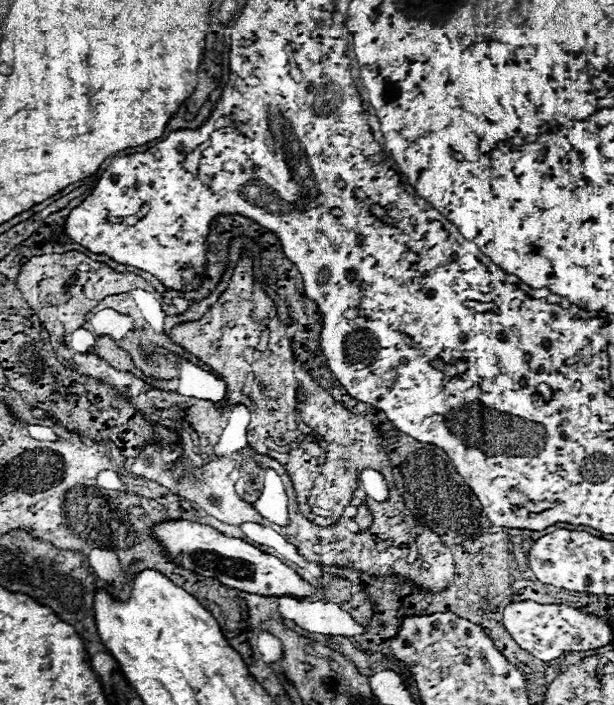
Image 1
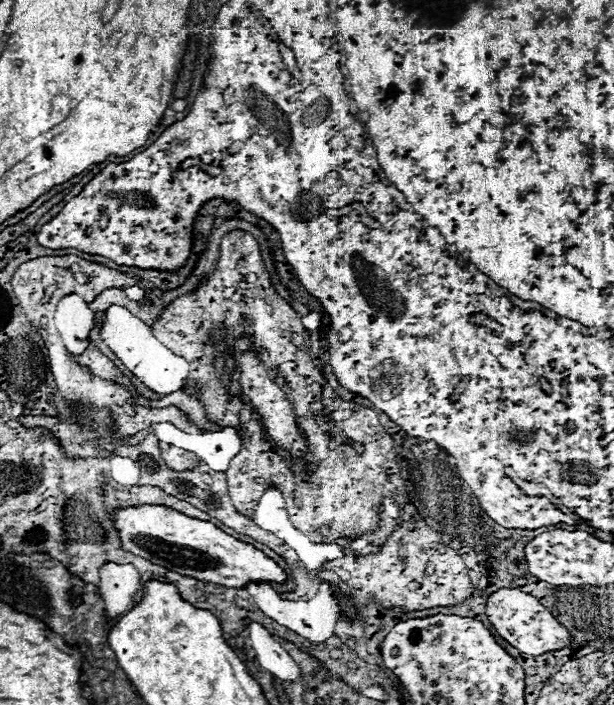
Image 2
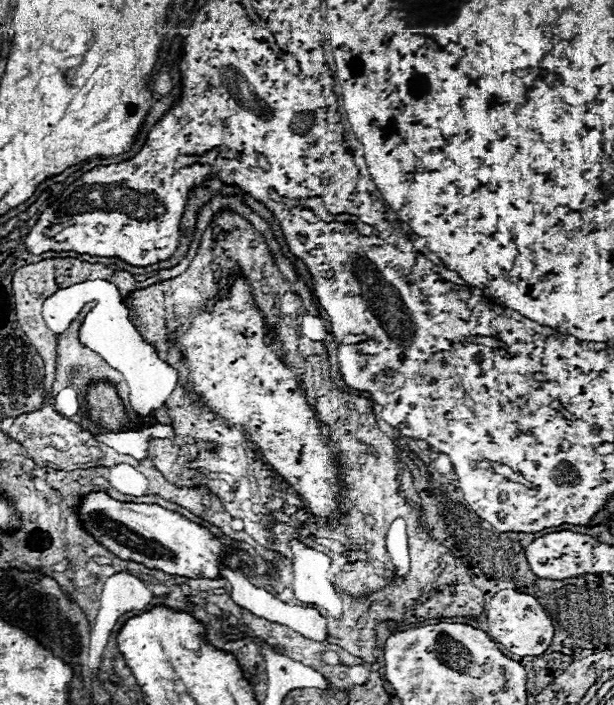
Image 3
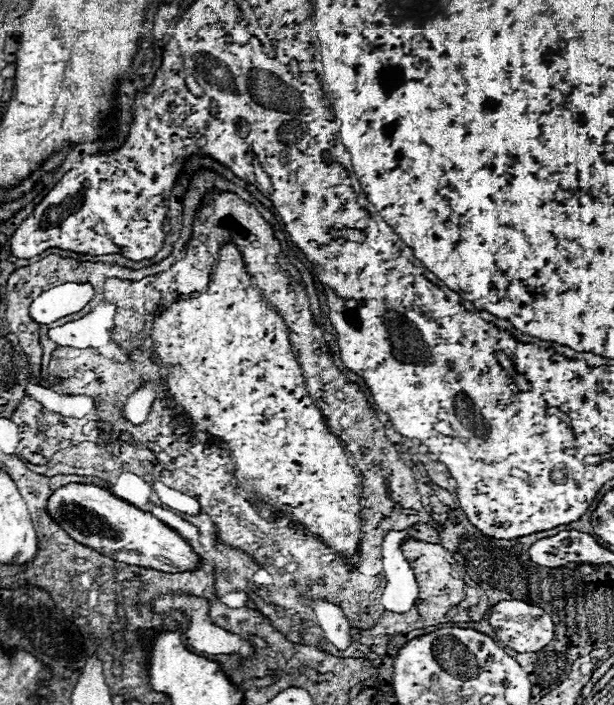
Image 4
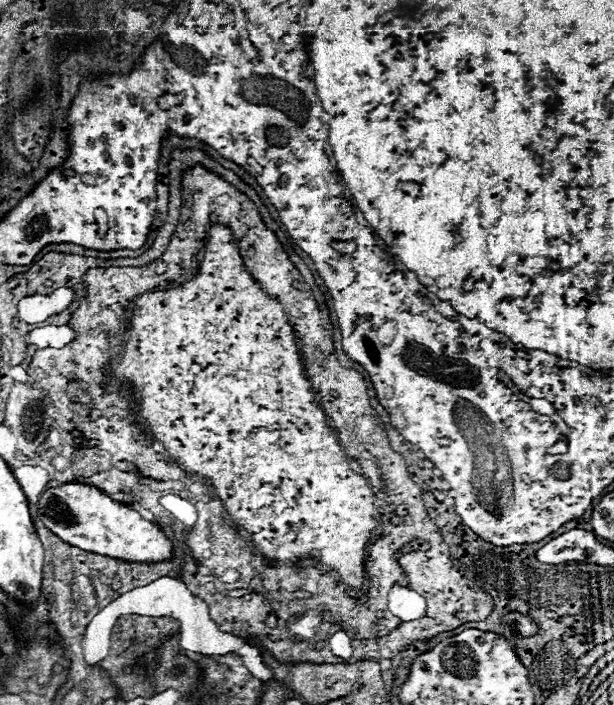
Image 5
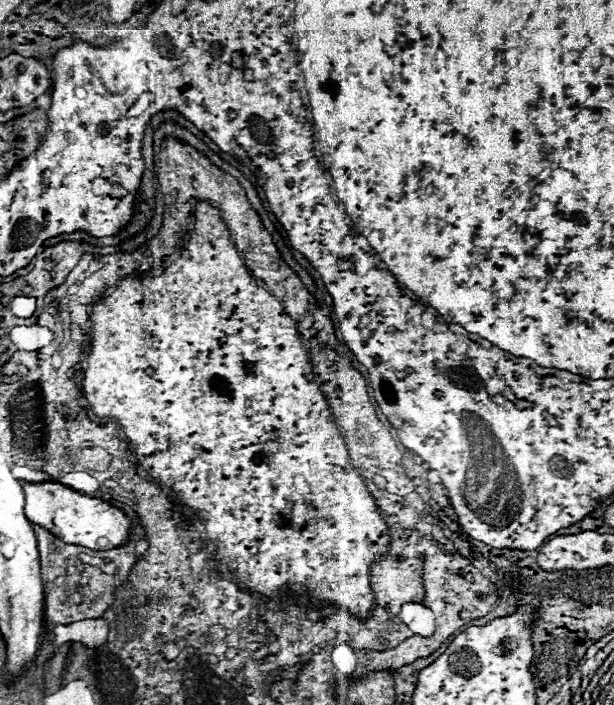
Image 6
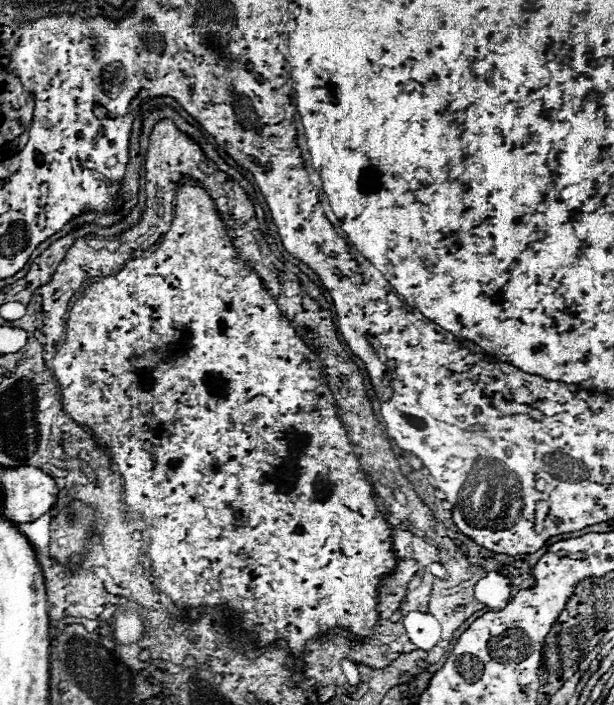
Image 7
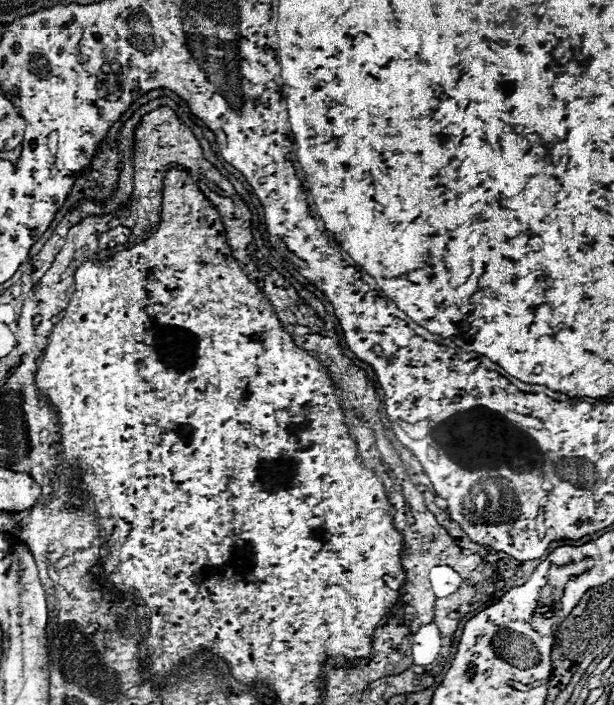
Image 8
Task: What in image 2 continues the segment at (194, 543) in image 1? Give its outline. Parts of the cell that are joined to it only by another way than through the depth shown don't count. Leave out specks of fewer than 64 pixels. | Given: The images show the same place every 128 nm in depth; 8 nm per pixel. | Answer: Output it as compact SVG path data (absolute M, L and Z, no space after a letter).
M138 506L126 508L116 514L116 528L120 530L120 540L124 550L142 556L154 564L166 566L178 574L190 578L202 578L202 582L214 582L230 588L244 588L252 582L276 582L284 584L288 574L280 564L268 558L264 552L256 550L252 544L240 542L218 526L188 518L166 506Z

